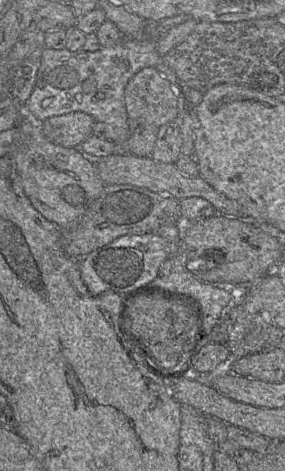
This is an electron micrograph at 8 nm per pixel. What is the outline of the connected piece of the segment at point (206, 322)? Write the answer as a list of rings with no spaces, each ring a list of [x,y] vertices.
[[[179,245],[179,250],[162,263],[155,279],[145,288],[163,290],[194,300],[203,312],[203,330],[206,335],[209,335],[219,322],[222,314],[237,300],[237,298],[240,298],[242,294],[244,294],[242,291],[246,290],[248,286],[227,287],[203,282],[196,278],[190,270],[187,270],[187,262],[188,257],[186,251],[180,248]]]

